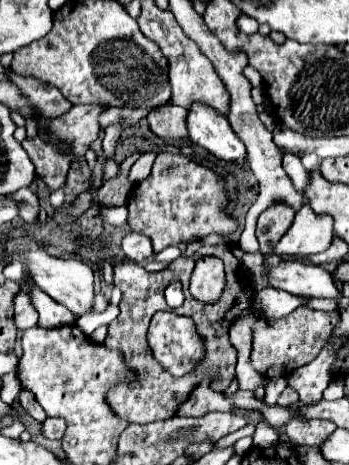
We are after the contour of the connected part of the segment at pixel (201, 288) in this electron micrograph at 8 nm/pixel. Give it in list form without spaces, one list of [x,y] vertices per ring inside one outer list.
[[[214,256],[198,258],[190,276],[190,294],[200,302],[216,302],[226,286],[224,264]]]

